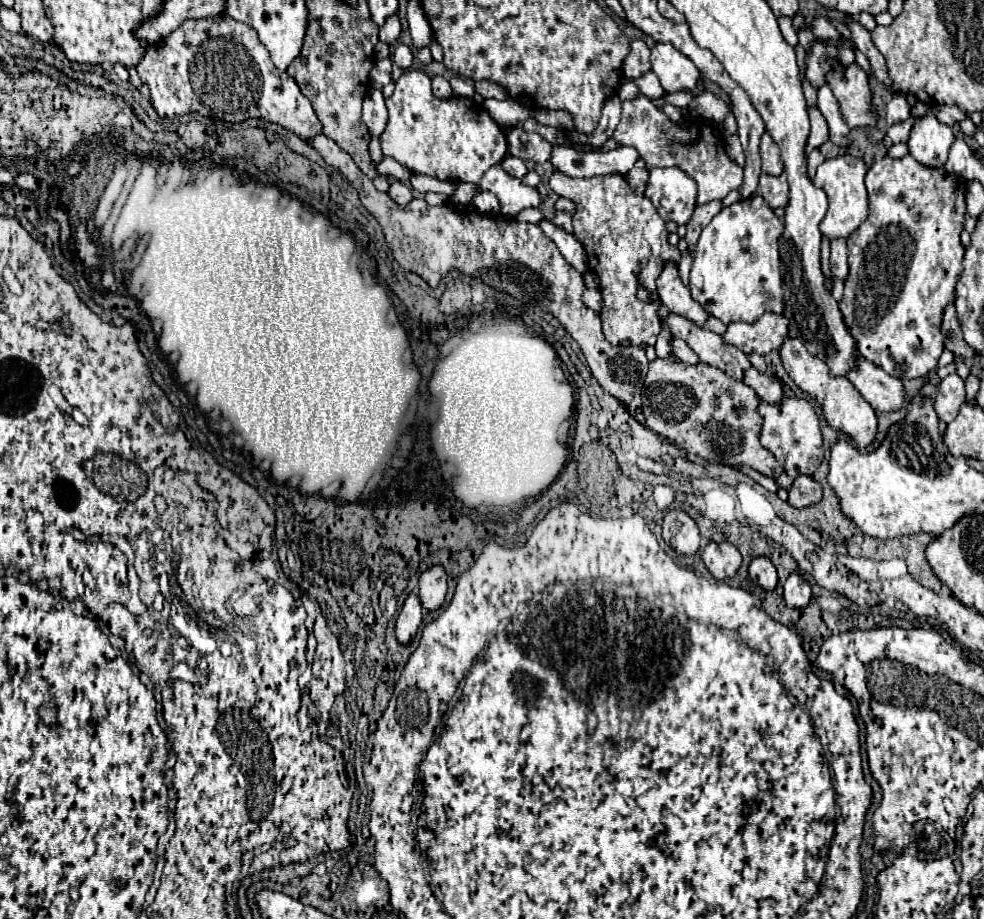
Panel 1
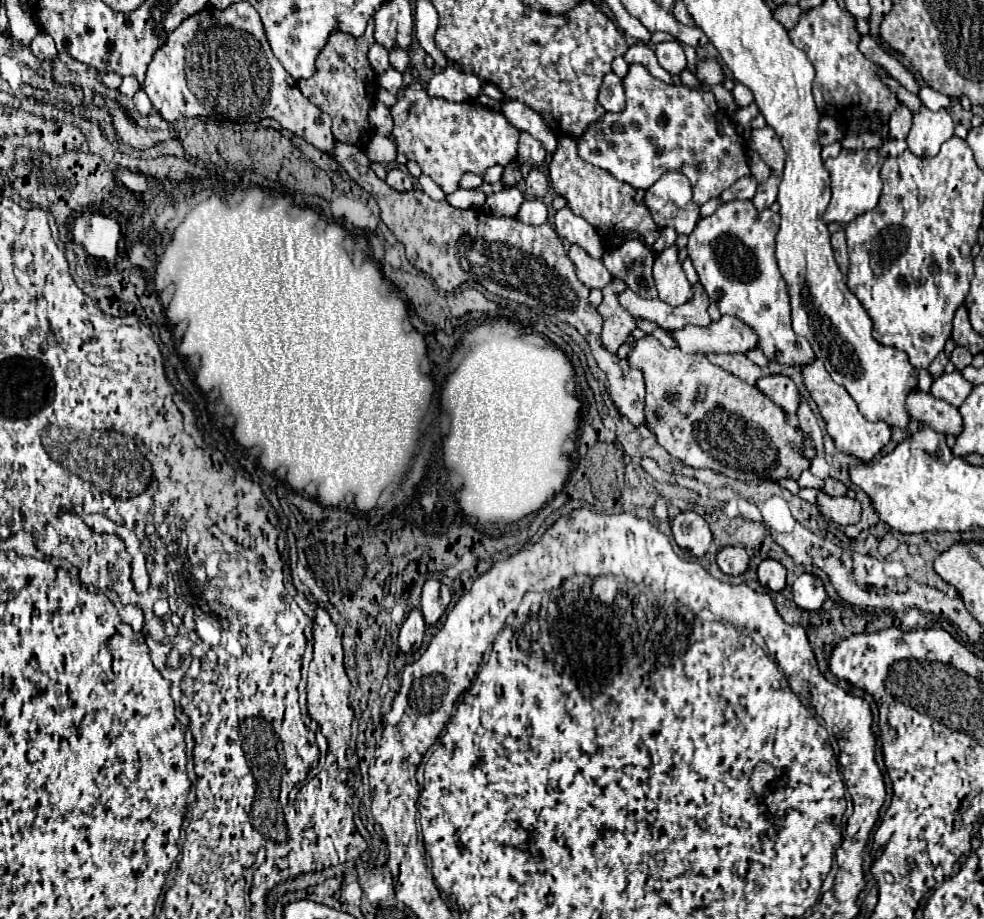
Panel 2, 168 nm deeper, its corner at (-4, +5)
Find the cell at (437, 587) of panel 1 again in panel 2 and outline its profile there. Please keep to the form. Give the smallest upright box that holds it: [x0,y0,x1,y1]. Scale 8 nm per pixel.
[420,579,452,625]

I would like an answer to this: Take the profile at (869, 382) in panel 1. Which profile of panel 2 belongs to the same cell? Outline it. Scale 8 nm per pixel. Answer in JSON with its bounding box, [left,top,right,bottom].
[906,389,962,435]

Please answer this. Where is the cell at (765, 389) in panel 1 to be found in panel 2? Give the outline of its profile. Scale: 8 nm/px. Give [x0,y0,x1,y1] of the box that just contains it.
[756,375,798,413]

